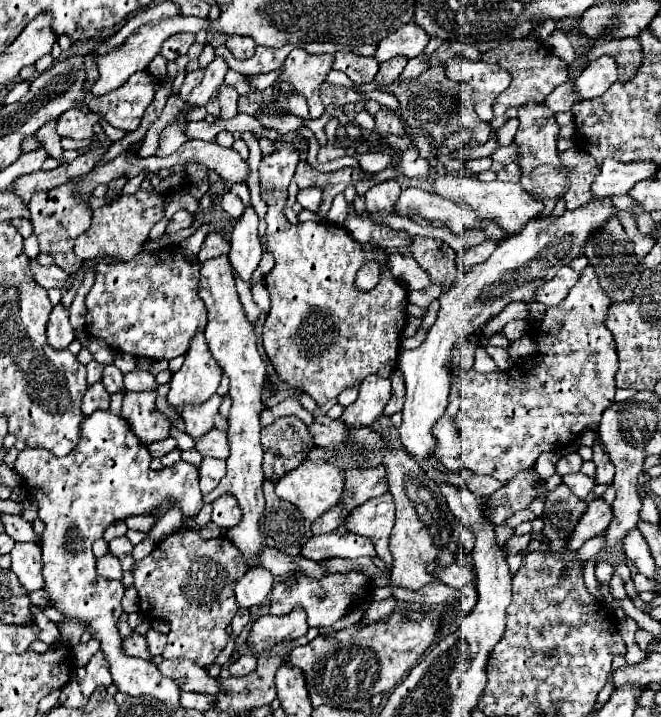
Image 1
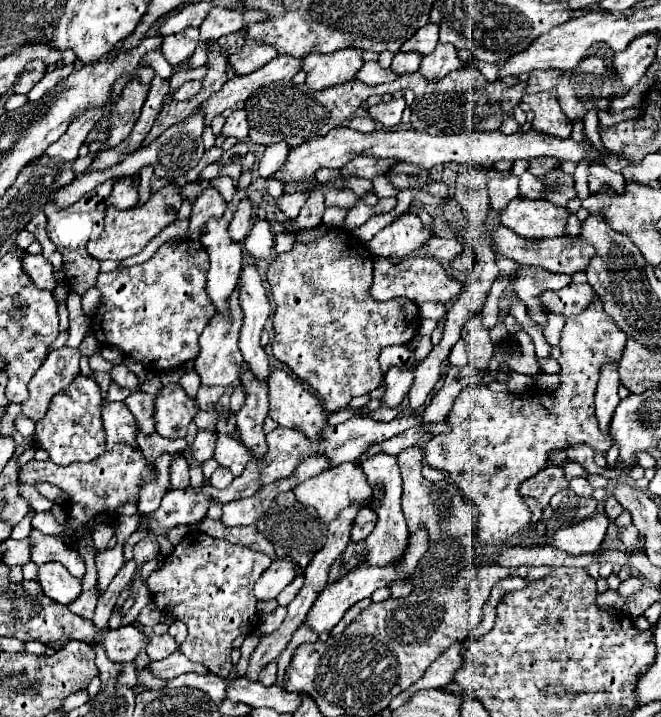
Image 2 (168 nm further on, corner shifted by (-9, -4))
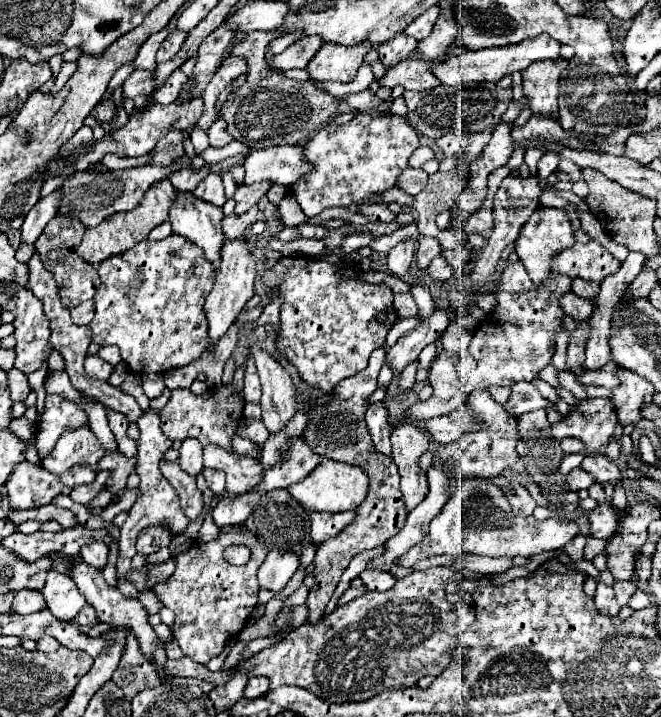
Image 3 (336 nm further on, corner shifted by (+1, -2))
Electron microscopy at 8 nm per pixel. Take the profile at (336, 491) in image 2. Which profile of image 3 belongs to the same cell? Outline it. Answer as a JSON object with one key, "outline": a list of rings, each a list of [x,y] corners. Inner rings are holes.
{"outline":[[[322,459],[320,465],[310,471],[306,479],[296,483],[294,487],[288,487],[290,495],[302,505],[302,507],[314,507],[316,511],[354,511],[368,495],[368,475],[356,467],[356,465],[346,465],[330,459]]]}

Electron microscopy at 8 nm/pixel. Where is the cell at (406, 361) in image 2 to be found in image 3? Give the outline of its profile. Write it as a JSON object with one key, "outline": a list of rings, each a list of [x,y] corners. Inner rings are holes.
{"outline":[[[380,348],[374,351],[374,355],[370,355],[370,363],[364,371],[360,371],[354,377],[344,379],[342,383],[338,383],[330,395],[330,401],[326,403],[316,403],[316,405],[308,405],[308,425],[302,431],[302,439],[304,443],[320,453],[320,457],[332,459],[332,461],[344,461],[350,465],[358,465],[366,471],[366,475],[370,477],[370,491],[368,497],[360,503],[354,521],[344,527],[336,537],[328,539],[326,543],[320,545],[316,559],[314,559],[314,591],[308,593],[308,601],[306,607],[310,609],[310,617],[308,621],[318,621],[324,613],[326,603],[330,601],[344,569],[348,567],[348,563],[352,561],[354,555],[366,551],[366,549],[374,549],[378,545],[382,545],[386,539],[390,539],[392,535],[396,535],[408,517],[406,511],[406,503],[402,499],[400,493],[400,475],[398,475],[398,467],[392,461],[392,457],[388,455],[380,455],[374,449],[374,443],[370,441],[370,431],[366,427],[364,421],[364,413],[368,409],[368,397],[376,391],[378,387],[378,375],[385,363],[386,351]]]}

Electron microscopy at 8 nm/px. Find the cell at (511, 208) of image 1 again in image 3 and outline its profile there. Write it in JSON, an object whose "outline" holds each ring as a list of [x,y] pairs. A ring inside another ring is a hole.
{"outline":[[[536,209],[534,215],[528,219],[528,223],[522,227],[522,235],[516,241],[516,253],[520,257],[520,261],[524,263],[524,269],[528,271],[532,283],[536,287],[540,287],[544,281],[550,279],[552,271],[552,257],[558,255],[560,251],[566,251],[574,245],[574,229],[570,225],[568,215],[562,209]]]}

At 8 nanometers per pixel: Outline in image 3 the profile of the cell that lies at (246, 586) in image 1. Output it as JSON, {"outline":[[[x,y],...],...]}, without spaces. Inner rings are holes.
{"outline":[[[270,551],[262,567],[258,569],[258,581],[260,589],[270,589],[278,593],[294,575],[294,571],[300,565],[300,555],[292,551]]]}

